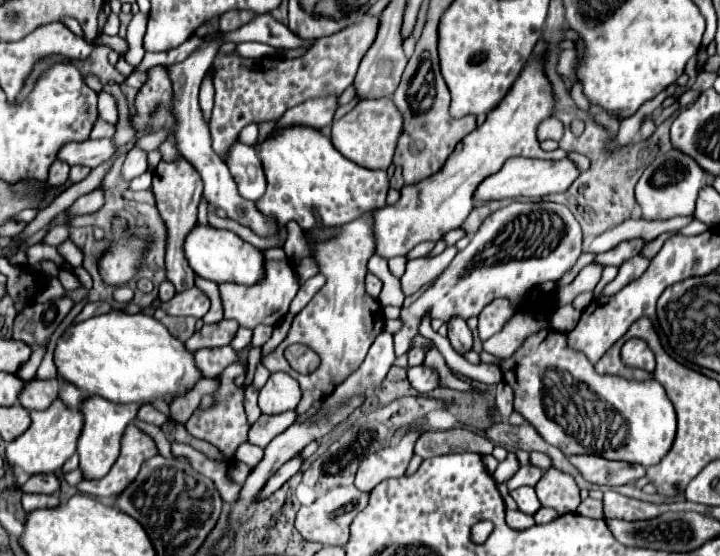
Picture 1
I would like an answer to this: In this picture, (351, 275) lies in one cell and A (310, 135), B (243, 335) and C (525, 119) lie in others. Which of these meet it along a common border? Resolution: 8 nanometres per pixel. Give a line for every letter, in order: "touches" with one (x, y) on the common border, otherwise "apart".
A: touches (355, 219)
B: apart
C: touches (374, 233)

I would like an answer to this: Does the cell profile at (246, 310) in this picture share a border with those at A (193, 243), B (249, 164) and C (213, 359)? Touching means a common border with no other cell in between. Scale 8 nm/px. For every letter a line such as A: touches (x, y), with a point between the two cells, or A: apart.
A: touches (247, 284)
B: apart
C: apart

